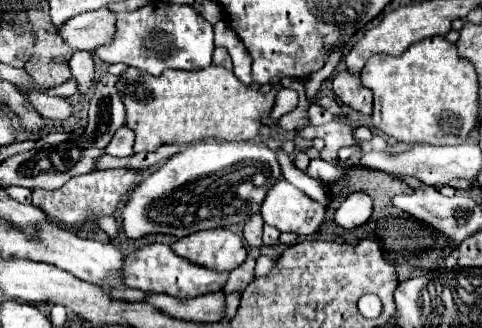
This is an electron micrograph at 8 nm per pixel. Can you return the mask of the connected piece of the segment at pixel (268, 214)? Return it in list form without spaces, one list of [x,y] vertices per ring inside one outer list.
[[[280,180],[270,188],[260,212],[264,222],[280,232],[312,236],[324,222],[326,206],[318,204],[290,182]]]

